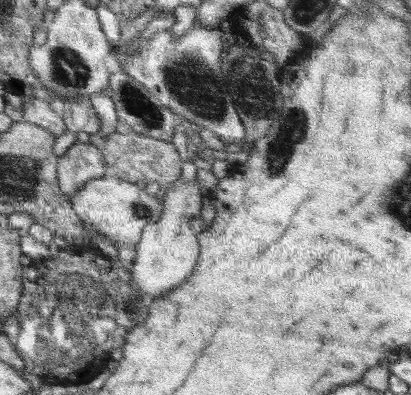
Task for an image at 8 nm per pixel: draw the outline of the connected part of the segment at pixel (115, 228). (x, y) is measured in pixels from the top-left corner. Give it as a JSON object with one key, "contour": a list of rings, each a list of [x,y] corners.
{"contour":[[[108,174],[84,183],[83,187],[68,199],[82,222],[91,224],[97,233],[104,234],[116,245],[136,246],[144,227],[150,227],[151,224],[158,222],[160,215],[163,214],[163,203],[160,203],[156,196],[146,194],[136,186],[136,183]]]}

